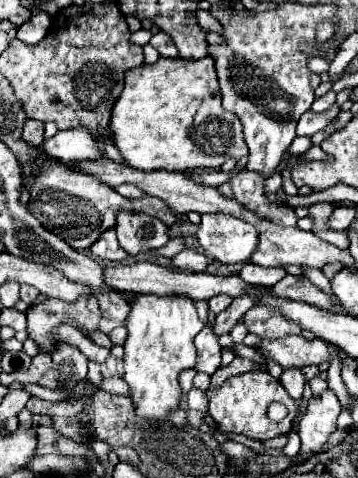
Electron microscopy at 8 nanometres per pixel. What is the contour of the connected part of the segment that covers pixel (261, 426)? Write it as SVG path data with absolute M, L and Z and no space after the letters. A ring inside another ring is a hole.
M251 371L251 373L239 375L239 377L231 377L221 387L217 387L215 395L211 395L211 399L209 399L209 413L211 413L211 417L215 419L215 423L221 431L241 433L241 435L247 435L247 437L257 439L257 441L267 441L267 439L273 439L277 435L289 433L293 429L293 419L297 415L297 405L287 395L283 385L277 379L273 379L269 373ZM275 401L283 403L289 409L287 417L281 423L273 423L267 417L267 407Z

